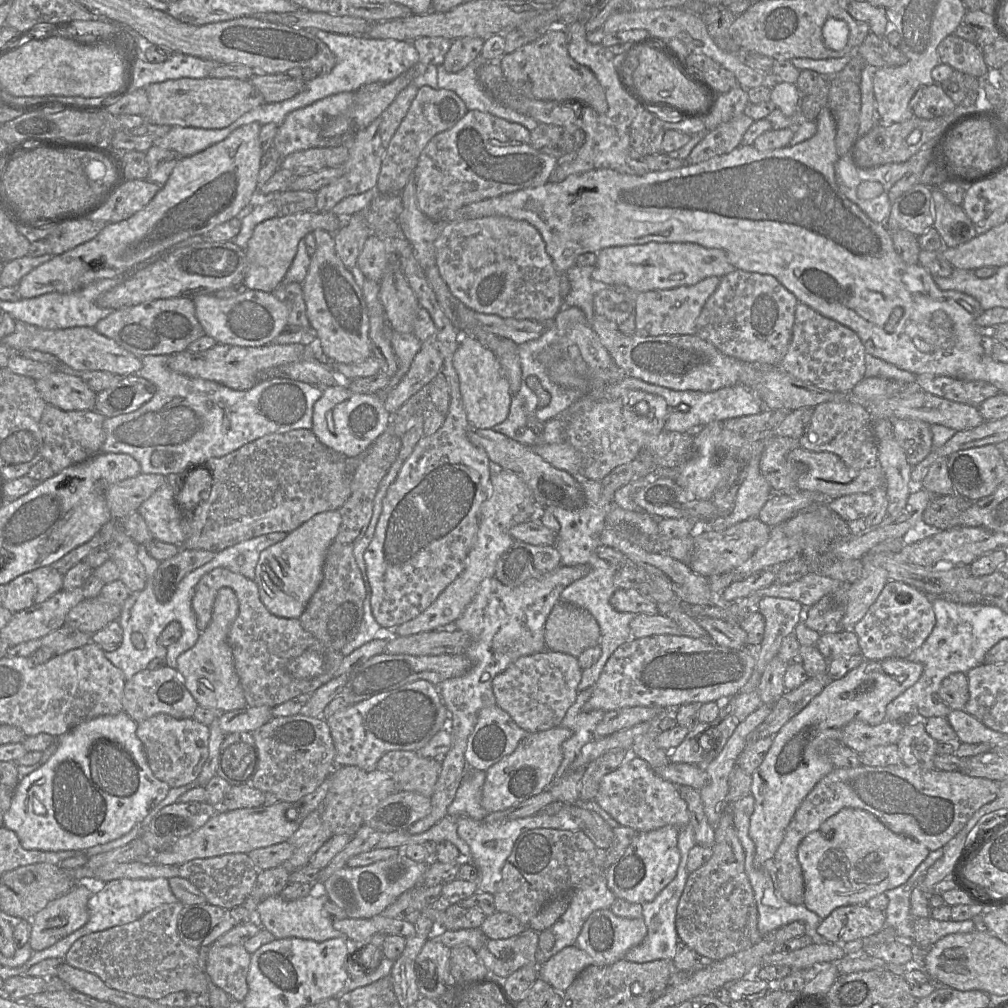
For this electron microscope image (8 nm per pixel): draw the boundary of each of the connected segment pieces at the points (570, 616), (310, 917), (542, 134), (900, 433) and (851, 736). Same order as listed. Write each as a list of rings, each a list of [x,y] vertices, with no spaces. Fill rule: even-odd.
[[[560,600],[547,617],[544,636],[548,650],[578,658],[586,649],[599,645],[601,632],[591,613]]]
[[[312,888],[310,895],[293,901],[285,901],[280,895],[268,897],[258,904],[256,921],[263,929],[271,932],[277,939],[300,938],[323,942],[333,938],[342,938],[347,944],[347,950],[349,950],[350,955],[352,953],[354,955],[356,952],[364,949],[369,941],[352,941],[333,927],[333,918],[325,909],[327,902],[331,901],[323,892],[323,889],[314,892],[314,888]]]
[[[539,123],[535,129],[530,131],[529,145],[557,159],[576,151],[584,142],[585,133],[577,127]]]
[[[896,419],[893,426],[895,436],[912,467],[934,450],[931,424],[920,420]]]
[[[853,720],[842,728],[840,743],[856,753],[863,753],[875,746],[896,745],[903,728],[904,723],[889,720],[875,726]]]

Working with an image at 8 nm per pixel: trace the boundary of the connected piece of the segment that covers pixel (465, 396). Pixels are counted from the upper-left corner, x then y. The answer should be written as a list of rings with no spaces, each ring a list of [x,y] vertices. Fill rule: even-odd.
[[[460,336],[453,353],[452,367],[458,379],[462,404],[470,425],[491,429],[508,417],[513,394],[494,352],[469,336]]]

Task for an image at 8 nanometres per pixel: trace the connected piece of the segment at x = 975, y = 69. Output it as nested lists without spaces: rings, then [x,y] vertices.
[[[949,35],[939,44],[937,51],[942,64],[949,65],[955,71],[968,74],[979,81],[982,81],[989,71],[984,62],[981,48],[976,43],[971,43],[955,35]]]

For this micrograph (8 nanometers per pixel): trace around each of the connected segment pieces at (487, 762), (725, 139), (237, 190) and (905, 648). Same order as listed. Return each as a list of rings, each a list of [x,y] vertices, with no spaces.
[[[499,706],[481,709],[467,739],[465,760],[468,768],[486,772],[510,755],[528,734]]]
[[[742,113],[707,132],[685,159],[686,164],[697,164],[727,154],[741,146],[742,138],[754,120]]]
[[[253,122],[238,127],[224,140],[194,155],[180,157],[167,182],[160,187],[153,199],[131,217],[106,224],[91,240],[76,246],[26,274],[16,286],[21,299],[30,299],[48,293],[67,294],[101,279],[114,278],[135,264],[163,252],[189,237],[203,235],[215,226],[242,215],[244,208],[258,190],[258,176],[263,151],[259,141],[262,125]]]
[[[889,580],[852,632],[858,638],[860,655],[865,660],[907,658],[929,637],[935,622],[932,598],[912,585]]]

